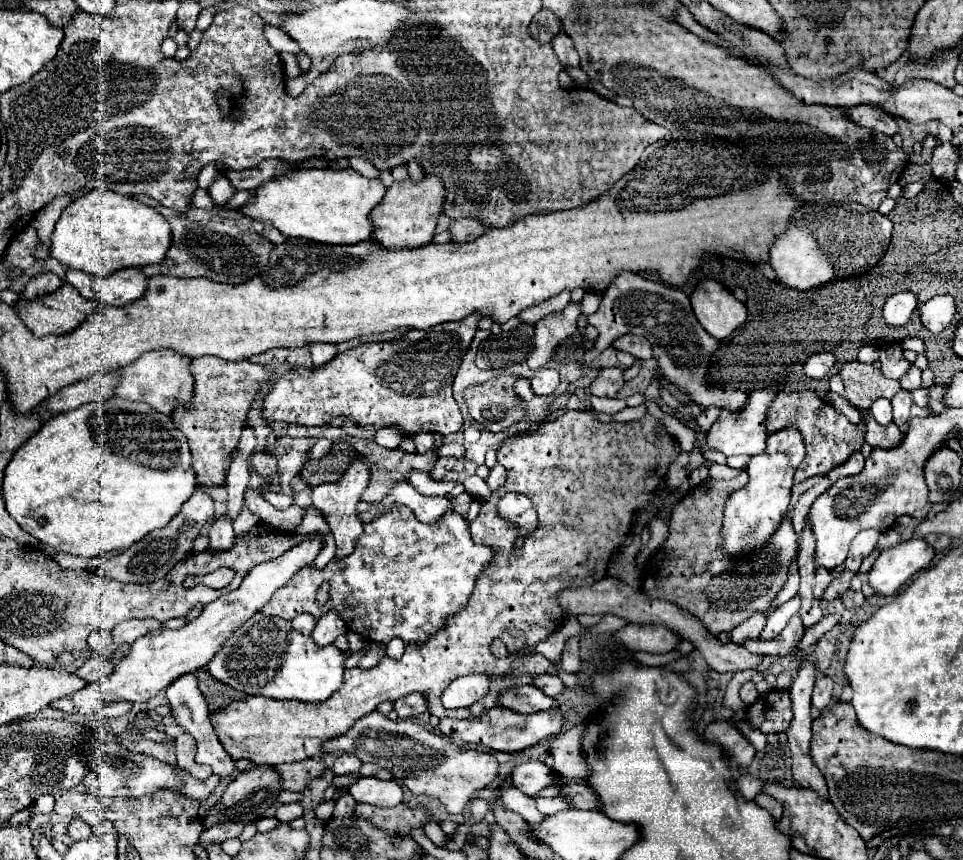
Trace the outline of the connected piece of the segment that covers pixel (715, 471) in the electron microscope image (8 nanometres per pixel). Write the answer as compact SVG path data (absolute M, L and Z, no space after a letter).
M712 462L708 466L708 472L710 472L712 478L726 478L726 480L730 480L730 478L734 478L738 474L738 470L732 470L732 468L722 466L722 464L716 464L716 462Z

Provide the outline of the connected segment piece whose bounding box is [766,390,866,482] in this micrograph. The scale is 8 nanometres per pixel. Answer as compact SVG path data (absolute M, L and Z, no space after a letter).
M812 390L790 392L790 394L778 392L778 396L774 398L772 406L766 412L766 432L772 434L782 428L798 428L806 442L806 460L802 462L802 466L798 466L794 482L804 482L812 476L826 476L832 468L844 464L852 454L860 452L866 434L864 422L852 424L842 412L822 402Z

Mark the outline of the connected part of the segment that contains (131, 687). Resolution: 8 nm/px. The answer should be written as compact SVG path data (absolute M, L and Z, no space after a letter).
M316 532L314 536L296 544L294 548L284 552L282 556L254 566L250 570L250 574L242 580L238 590L232 590L232 592L220 596L216 602L206 604L198 618L194 618L192 622L188 622L186 626L182 626L178 630L168 630L162 626L160 630L152 630L152 632L140 636L132 644L132 652L114 668L114 672L108 678L102 678L100 682L94 682L94 684L86 684L82 690L74 692L66 698L60 698L60 700L52 702L50 706L58 708L66 714L92 714L96 708L100 708L102 704L110 704L110 702L120 702L120 700L148 702L178 676L188 674L188 672L196 672L198 668L206 666L218 654L218 650L226 644L226 640L248 618L252 618L258 610L262 610L270 602L270 598L276 590L284 588L298 574L300 568L314 562L314 558L320 554L322 548L324 548L324 536L320 532Z

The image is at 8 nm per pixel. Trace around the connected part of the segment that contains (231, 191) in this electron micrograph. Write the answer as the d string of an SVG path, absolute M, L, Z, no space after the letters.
M220 174L208 192L218 204L226 204L236 194L236 188L232 186L232 182L226 180L226 174Z

